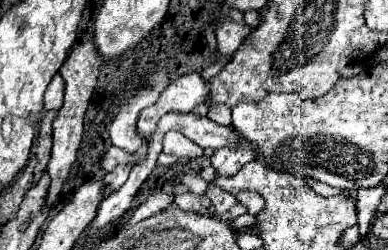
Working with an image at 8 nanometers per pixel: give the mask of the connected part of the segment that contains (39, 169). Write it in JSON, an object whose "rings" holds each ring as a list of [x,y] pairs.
{"rings":[[[50,110],[46,112],[46,116],[42,118],[40,122],[40,132],[38,132],[38,146],[36,146],[36,158],[38,158],[38,164],[34,168],[34,182],[38,182],[46,170],[46,164],[50,160],[50,148],[52,148],[52,120],[54,120],[56,112]]]}

